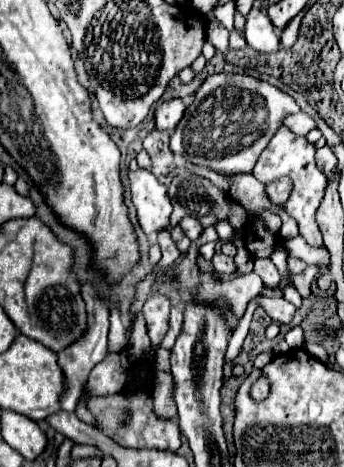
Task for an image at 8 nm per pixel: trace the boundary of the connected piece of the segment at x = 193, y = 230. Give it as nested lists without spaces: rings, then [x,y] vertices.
[[[184,217],[182,221],[180,221],[180,227],[184,229],[184,233],[192,239],[192,241],[196,241],[198,237],[200,237],[200,233],[202,233],[202,225],[200,225],[200,221],[196,221],[194,217]]]

